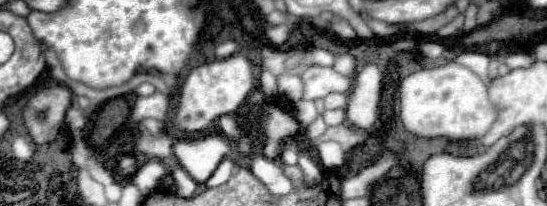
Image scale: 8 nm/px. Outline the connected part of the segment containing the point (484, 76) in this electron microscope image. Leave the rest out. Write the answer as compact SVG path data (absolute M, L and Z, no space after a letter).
M466 51L466 53L460 53L456 57L458 63L470 67L486 85L490 85L490 77L488 77L488 55L484 53L476 53L476 51Z

